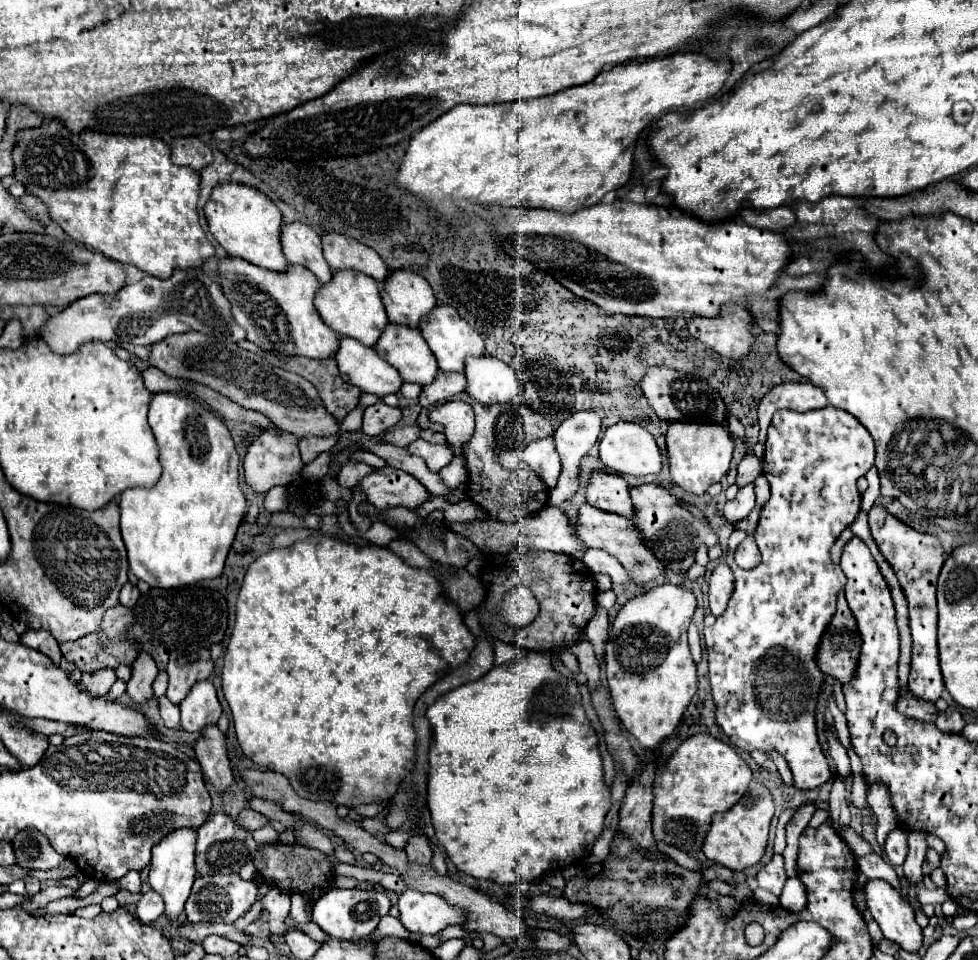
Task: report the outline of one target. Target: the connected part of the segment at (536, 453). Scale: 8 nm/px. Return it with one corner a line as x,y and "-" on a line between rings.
552,436
530,442
528,446
524,446
522,460
542,478
542,482
548,488
556,486
562,464
560,464
560,456
556,452
556,444
554,444

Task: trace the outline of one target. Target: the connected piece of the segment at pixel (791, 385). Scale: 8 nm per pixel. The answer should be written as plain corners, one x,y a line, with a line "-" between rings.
786,382
780,386
774,386
762,400
760,400
760,442
766,440
766,430
770,426
772,414
780,408
796,410
796,412
808,412
828,406
828,400
824,398
824,392
820,388
814,388
810,382

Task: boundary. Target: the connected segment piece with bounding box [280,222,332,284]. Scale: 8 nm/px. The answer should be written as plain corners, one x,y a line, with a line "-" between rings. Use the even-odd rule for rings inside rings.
304,222
282,224
280,230
280,244
286,260
290,264
300,264
308,268
318,282
326,284
332,278
332,270
322,254
320,236

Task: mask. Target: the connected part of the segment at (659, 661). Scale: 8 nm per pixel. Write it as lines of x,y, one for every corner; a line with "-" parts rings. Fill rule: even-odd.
664,584
628,600
618,612
606,642
606,680
612,694
614,710
624,728
638,740
646,750
658,750
682,722
682,716
698,690
696,662
692,660
686,630
696,610
696,596
684,586

